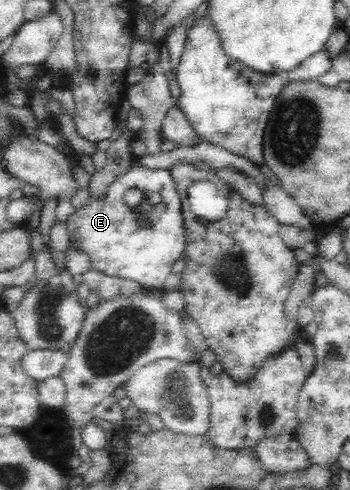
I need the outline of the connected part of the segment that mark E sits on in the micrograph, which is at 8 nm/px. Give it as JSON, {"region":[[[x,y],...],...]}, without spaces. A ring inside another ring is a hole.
{"region":[[[138,158],[123,174],[114,178],[102,193],[90,193],[80,205],[75,205],[69,212],[69,216],[66,216],[60,223],[67,230],[69,243],[75,246],[75,249],[87,254],[87,258],[91,262],[91,269],[107,276],[132,280],[147,293],[158,293],[163,291],[164,280],[170,274],[169,267],[180,258],[183,250],[185,231],[183,230],[181,205],[170,169],[149,166]],[[135,187],[145,194],[145,198],[139,206],[128,207],[123,200],[123,194],[129,188]],[[145,209],[151,209],[155,215],[153,228],[141,228],[137,224],[136,211]]]}

